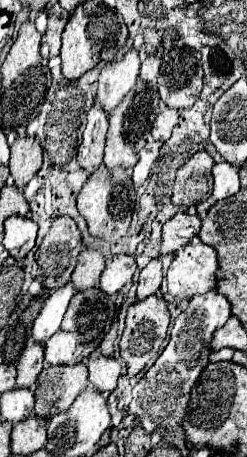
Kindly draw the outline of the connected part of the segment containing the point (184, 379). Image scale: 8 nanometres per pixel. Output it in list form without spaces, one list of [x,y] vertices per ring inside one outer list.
[[[209,292],[203,296],[195,296],[173,322],[167,348],[133,388],[133,402],[129,404],[129,412],[135,414],[145,432],[153,434],[159,426],[173,430],[173,426],[183,422],[189,394],[197,378],[201,376],[201,370],[205,370],[205,366],[209,364],[213,334],[227,322],[229,316],[231,306],[227,304],[227,300],[217,292]]]

